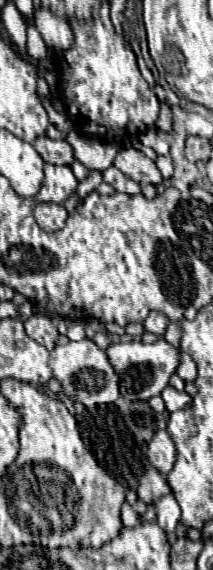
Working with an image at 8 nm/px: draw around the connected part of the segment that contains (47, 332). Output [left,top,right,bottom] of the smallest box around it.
[24,314,60,350]

